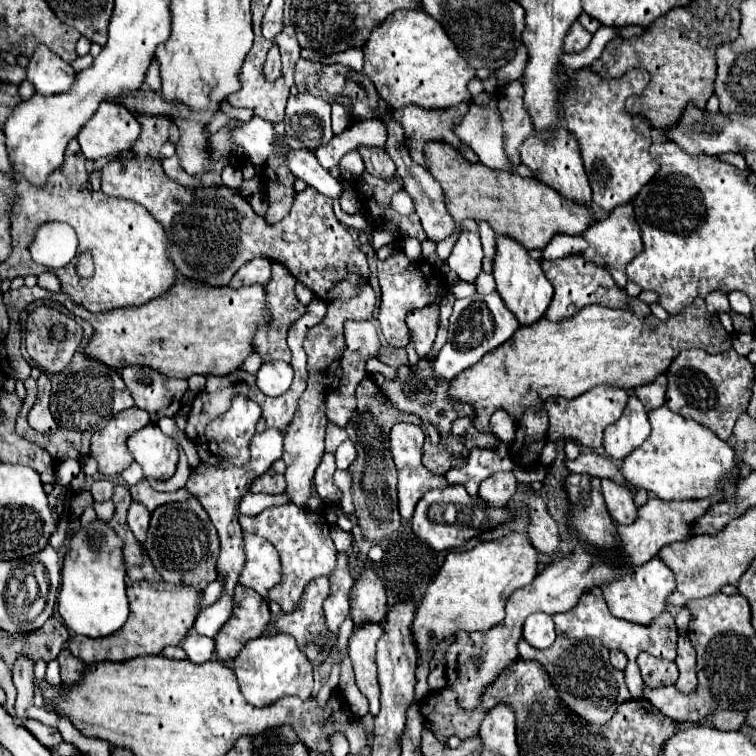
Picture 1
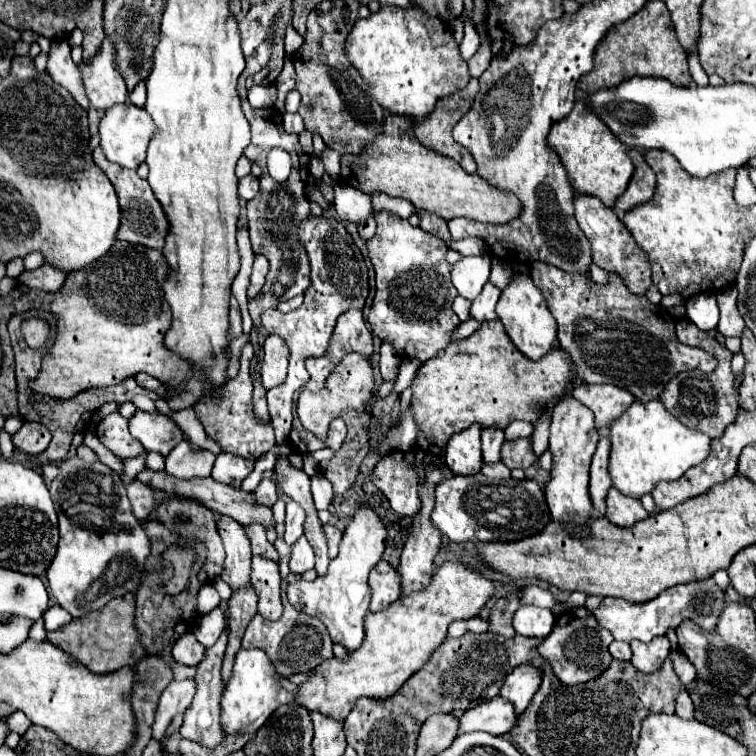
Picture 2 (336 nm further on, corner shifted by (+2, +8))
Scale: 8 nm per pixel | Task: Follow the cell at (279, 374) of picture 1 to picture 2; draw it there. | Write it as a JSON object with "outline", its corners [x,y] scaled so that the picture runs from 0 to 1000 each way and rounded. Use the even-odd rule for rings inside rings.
{"outline":[[[354,444],[349,452],[349,479],[347,479],[347,508],[357,516],[376,505],[381,487],[381,460],[370,444]]]}

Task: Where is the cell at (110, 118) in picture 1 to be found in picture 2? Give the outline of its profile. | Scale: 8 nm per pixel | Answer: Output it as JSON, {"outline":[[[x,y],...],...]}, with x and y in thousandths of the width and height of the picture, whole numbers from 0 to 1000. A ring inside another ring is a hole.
{"outline":[[[172,135],[153,138],[143,143],[138,156],[132,159],[132,196],[146,214],[159,217],[164,222],[183,222],[193,212],[193,196],[204,172],[206,169],[201,164],[201,156],[190,148],[190,143],[183,143]]]}

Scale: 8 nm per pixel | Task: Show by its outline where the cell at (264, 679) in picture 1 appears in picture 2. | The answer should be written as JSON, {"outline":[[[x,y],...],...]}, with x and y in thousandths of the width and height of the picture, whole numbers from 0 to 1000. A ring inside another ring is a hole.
{"outline":[[[344,857],[315,860],[304,902],[294,918],[294,966],[302,971],[339,971],[368,934],[384,931],[389,926],[389,915],[373,910],[370,899],[373,894],[365,889],[352,862],[347,862]]]}

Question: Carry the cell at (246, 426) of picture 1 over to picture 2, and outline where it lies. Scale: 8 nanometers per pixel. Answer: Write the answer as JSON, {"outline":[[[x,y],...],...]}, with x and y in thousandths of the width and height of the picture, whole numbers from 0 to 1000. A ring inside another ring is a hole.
{"outline":[[[325,452],[320,460],[320,471],[317,471],[317,492],[312,500],[302,503],[296,508],[296,513],[291,513],[288,519],[283,519],[280,524],[267,524],[259,534],[257,534],[257,545],[262,550],[262,556],[267,558],[275,579],[280,579],[286,587],[291,587],[294,598],[304,598],[310,603],[317,606],[331,606],[331,608],[341,608],[347,601],[352,601],[360,590],[362,590],[362,566],[357,558],[347,558],[339,548],[336,548],[336,532],[333,532],[333,500],[331,500],[331,476],[336,471],[333,455]]]}

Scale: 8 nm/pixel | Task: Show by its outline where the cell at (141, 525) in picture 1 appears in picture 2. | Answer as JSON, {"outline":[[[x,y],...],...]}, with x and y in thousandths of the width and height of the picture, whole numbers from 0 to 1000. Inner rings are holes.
{"outline":[[[177,635],[167,643],[169,648],[169,659],[175,667],[175,677],[183,688],[196,688],[201,683],[204,675],[204,656],[201,656],[201,646],[188,640],[185,635]]]}

